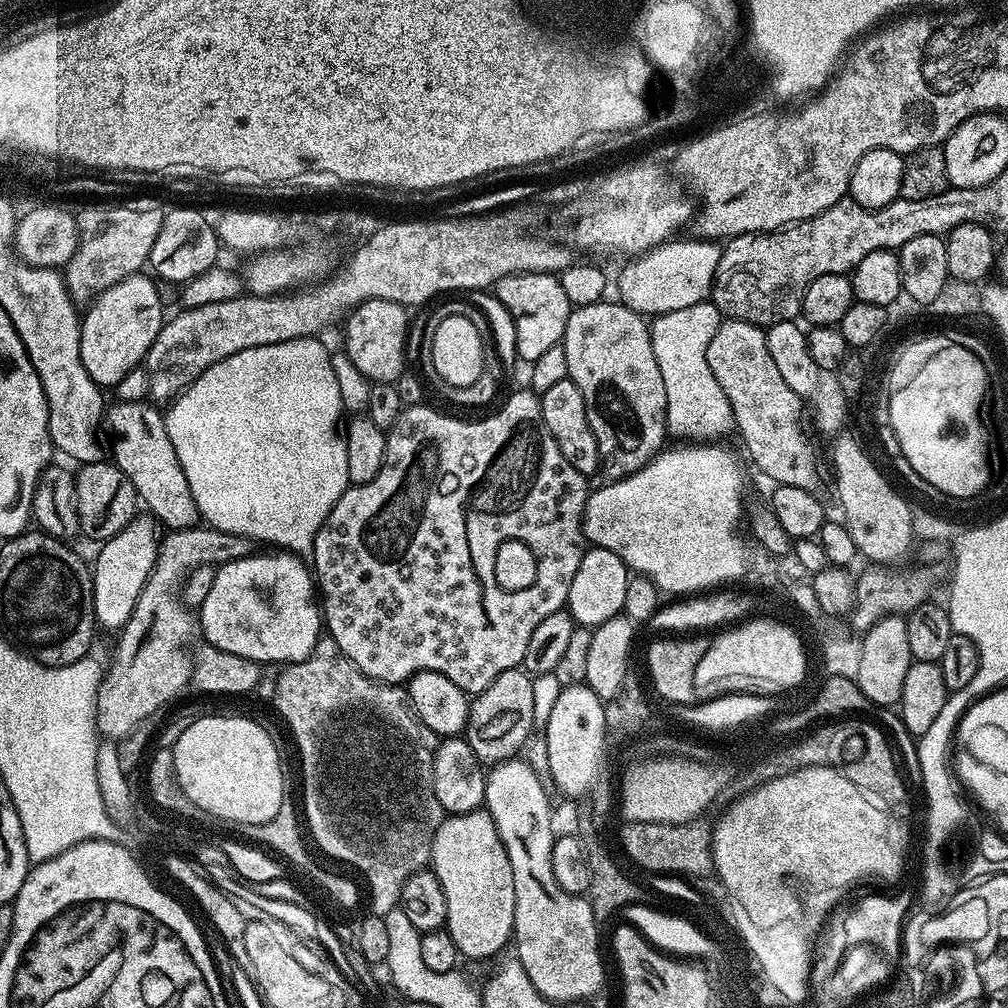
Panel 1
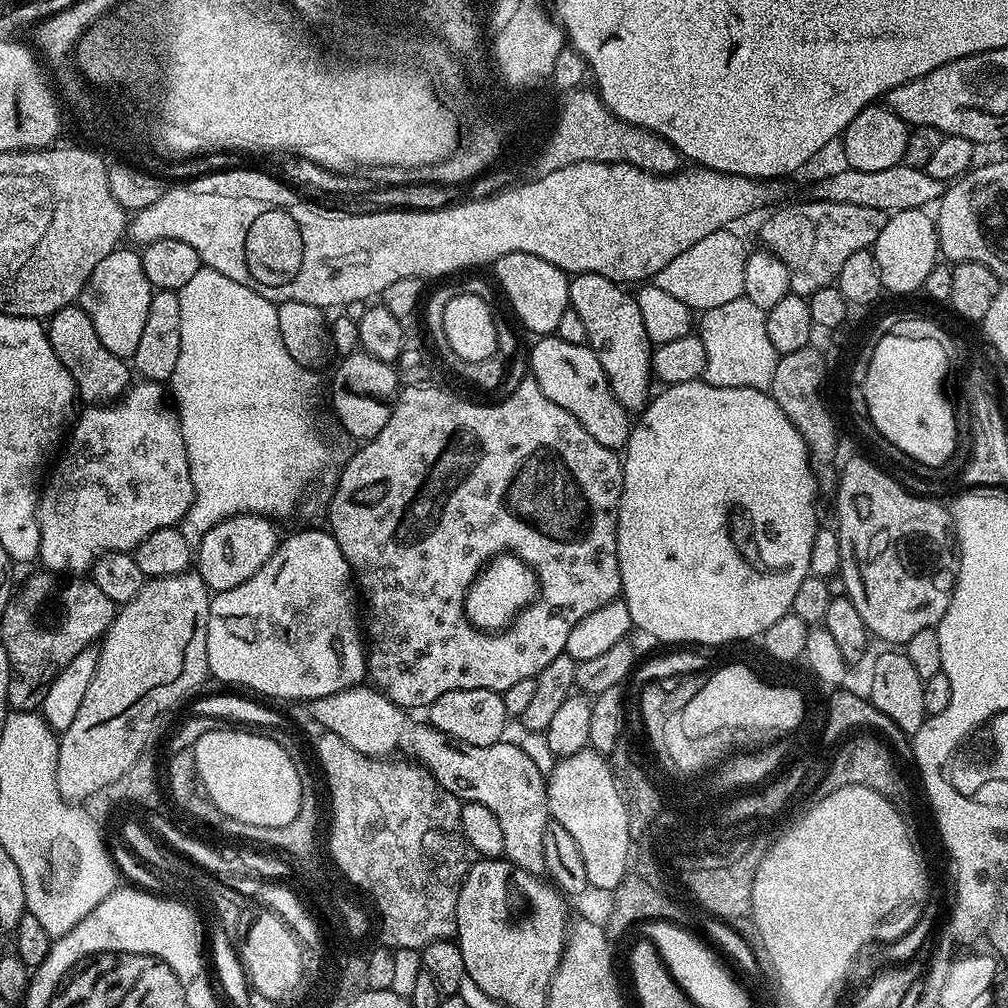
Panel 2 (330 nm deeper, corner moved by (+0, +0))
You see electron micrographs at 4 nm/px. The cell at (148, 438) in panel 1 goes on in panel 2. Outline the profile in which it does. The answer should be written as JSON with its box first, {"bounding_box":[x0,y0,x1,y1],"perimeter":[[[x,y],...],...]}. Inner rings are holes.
{"bounding_box":[46,306,133,402],"perimeter":[[[69,306],[58,310],[47,321],[46,327],[50,346],[54,346],[54,354],[58,354],[58,362],[66,366],[83,399],[85,396],[88,402],[115,402],[123,397],[133,383],[133,373],[121,357],[110,354],[110,350],[102,346],[98,330],[94,330],[94,322],[85,308]]]}

